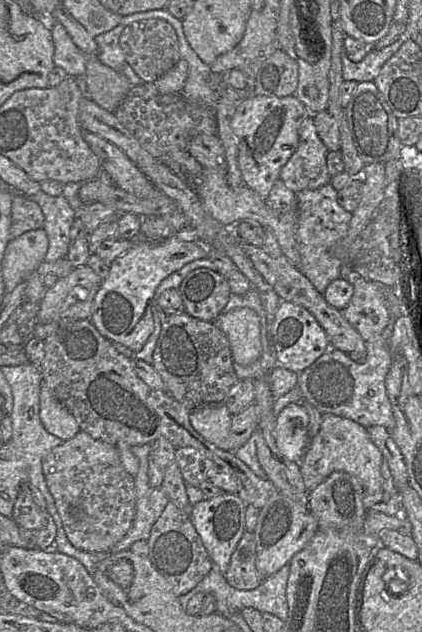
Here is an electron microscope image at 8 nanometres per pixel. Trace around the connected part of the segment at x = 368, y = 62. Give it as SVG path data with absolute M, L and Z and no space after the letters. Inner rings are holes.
M404 33L398 40L383 49L371 48L360 62L352 62L344 52L343 47L341 52L343 80L354 80L358 83L373 81L383 64L398 51L406 40Z

